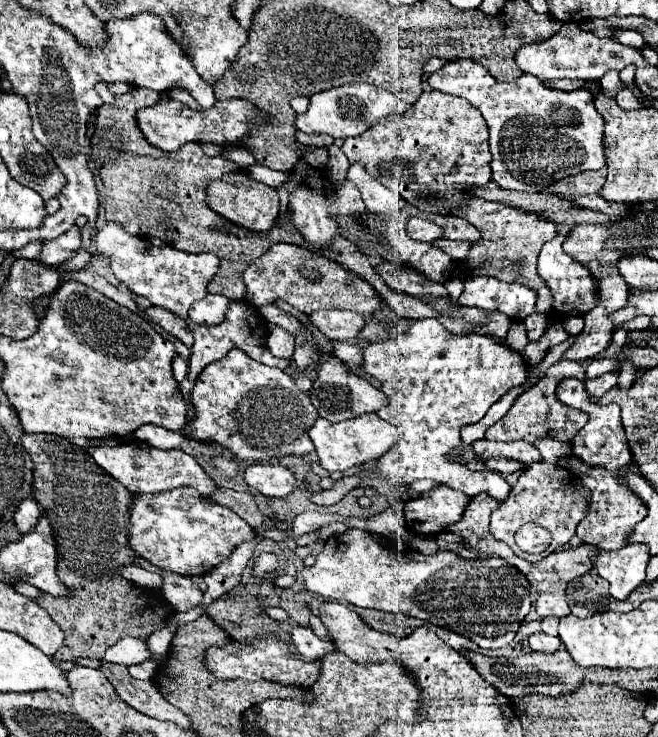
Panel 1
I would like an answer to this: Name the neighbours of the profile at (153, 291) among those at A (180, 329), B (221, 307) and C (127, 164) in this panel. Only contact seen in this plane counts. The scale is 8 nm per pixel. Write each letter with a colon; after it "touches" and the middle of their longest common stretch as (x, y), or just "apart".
A: touches (170, 311)
B: touches (193, 302)
C: touches (198, 253)

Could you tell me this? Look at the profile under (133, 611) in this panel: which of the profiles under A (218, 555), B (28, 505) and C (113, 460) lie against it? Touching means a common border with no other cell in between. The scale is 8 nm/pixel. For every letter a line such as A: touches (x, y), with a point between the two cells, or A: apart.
A: touches (129, 530)
B: touches (37, 504)
C: touches (108, 473)

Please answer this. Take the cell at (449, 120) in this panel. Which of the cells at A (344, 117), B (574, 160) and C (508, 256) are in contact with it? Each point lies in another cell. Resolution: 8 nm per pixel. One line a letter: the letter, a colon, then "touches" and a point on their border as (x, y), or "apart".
A: touches (378, 122)
B: touches (484, 120)
C: touches (459, 206)

